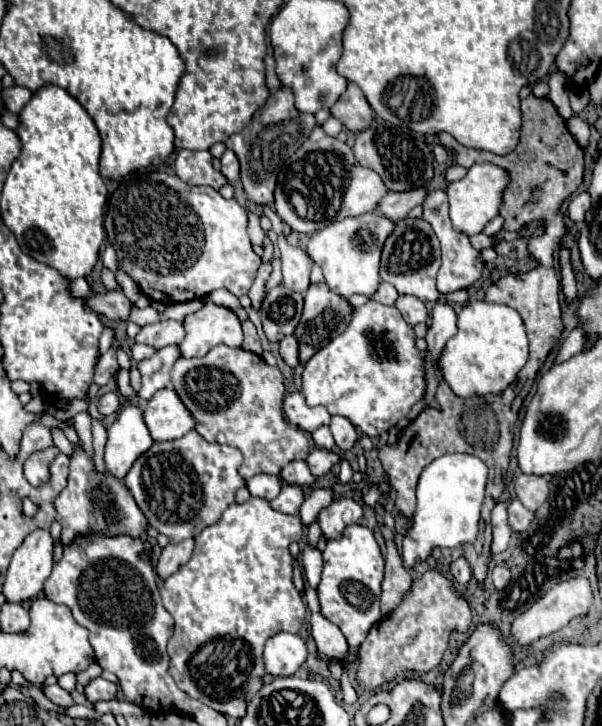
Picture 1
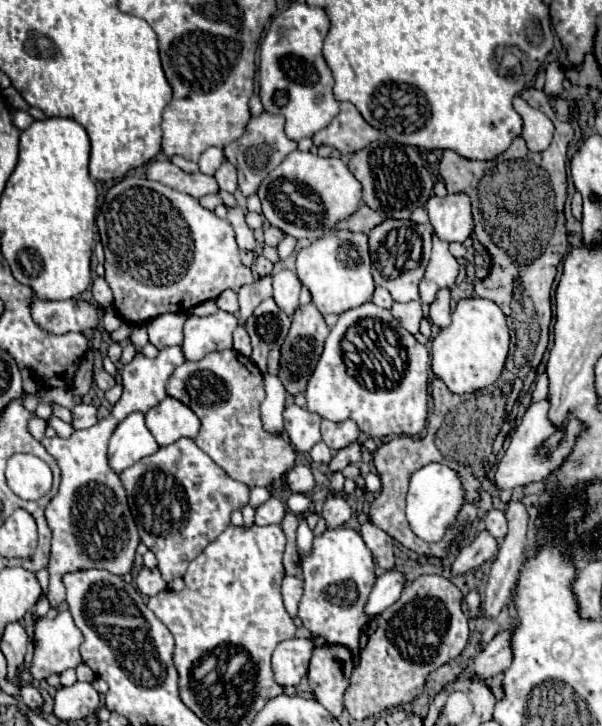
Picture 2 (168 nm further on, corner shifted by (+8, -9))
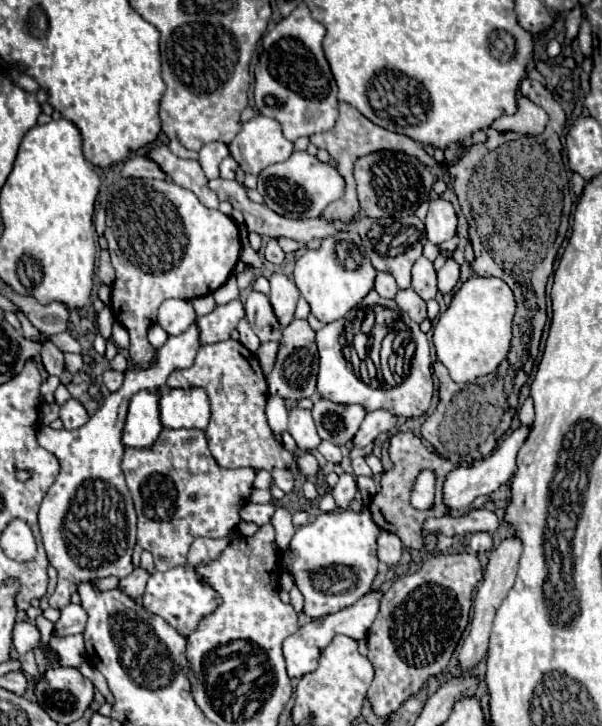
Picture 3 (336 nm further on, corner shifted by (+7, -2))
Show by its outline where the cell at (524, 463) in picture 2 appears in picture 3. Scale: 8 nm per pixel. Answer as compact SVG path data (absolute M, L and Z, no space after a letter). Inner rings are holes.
M519 427L515 429L497 449L493 455L489 455L489 459L481 459L479 463L475 461L471 467L459 467L455 471L451 471L447 475L447 481L443 485L443 497L445 497L445 503L451 511L457 511L457 509L467 509L477 497L483 497L483 495L491 495L493 491L497 491L503 483L507 483L515 471L517 471L517 465L515 465L515 457L517 457L517 451L519 447L525 443L527 435L529 435L531 427Z

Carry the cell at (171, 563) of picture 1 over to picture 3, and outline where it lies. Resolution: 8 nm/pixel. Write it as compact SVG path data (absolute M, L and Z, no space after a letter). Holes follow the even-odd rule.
M137 567L131 575L127 575L127 577L119 583L119 587L121 587L129 597L139 599L139 597L145 593L145 587L147 587L149 577L151 577L151 573L149 573L147 569Z

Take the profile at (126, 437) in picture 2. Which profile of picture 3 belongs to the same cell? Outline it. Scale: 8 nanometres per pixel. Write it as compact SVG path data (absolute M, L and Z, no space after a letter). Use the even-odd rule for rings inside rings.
M137 393L129 403L127 421L123 427L123 447L151 447L161 433L159 397L153 393Z

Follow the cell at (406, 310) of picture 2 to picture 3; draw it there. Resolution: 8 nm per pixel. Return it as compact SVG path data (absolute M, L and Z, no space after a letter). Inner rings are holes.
M403 289L395 295L395 303L403 313L407 313L415 323L421 323L427 317L425 311L425 301L413 291L413 289Z

